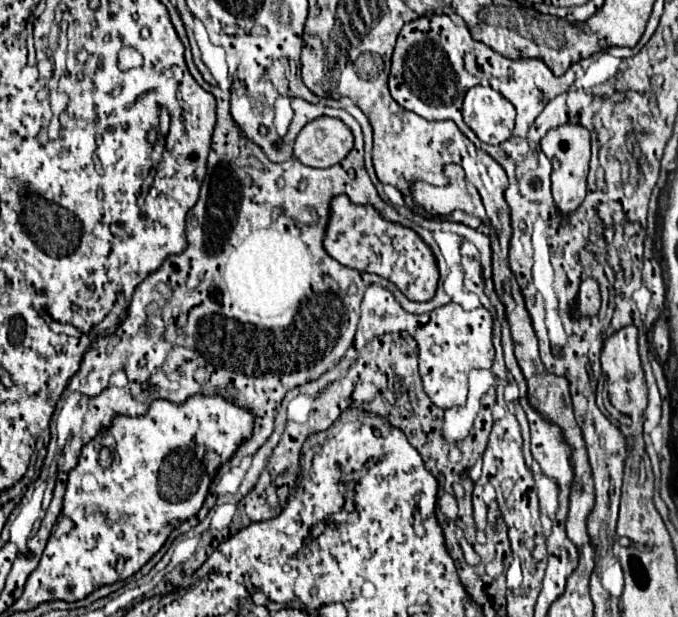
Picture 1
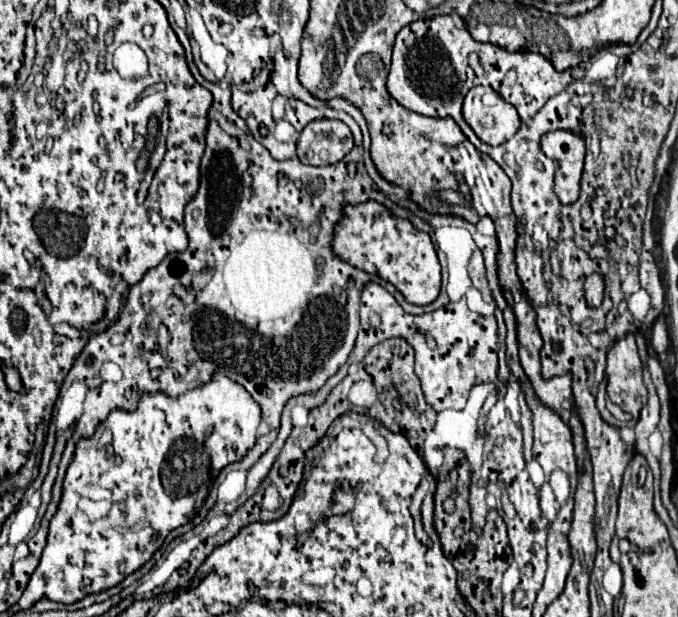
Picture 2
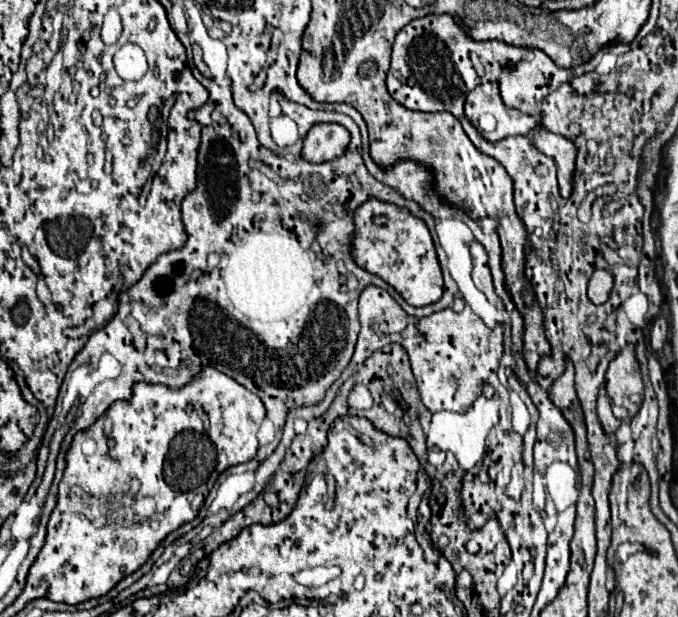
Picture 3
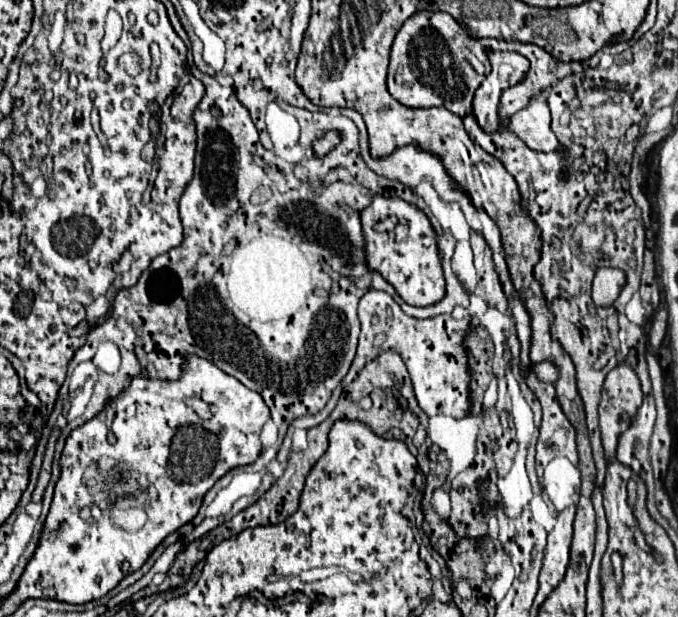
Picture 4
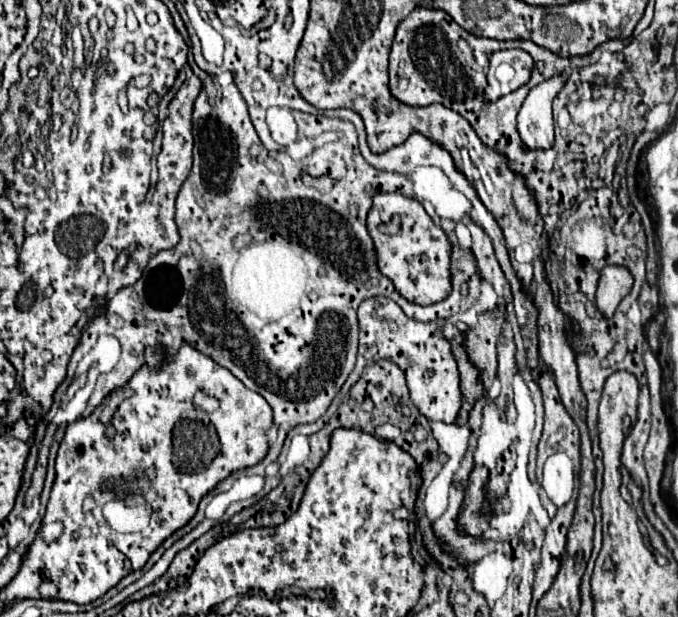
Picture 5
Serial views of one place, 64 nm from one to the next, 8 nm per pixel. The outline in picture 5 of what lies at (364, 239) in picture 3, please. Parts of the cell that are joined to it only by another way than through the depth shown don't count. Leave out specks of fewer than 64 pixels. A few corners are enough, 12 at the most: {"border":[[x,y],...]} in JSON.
{"border":[[376,194],[378,268],[414,304],[450,292],[450,242],[422,204]]}

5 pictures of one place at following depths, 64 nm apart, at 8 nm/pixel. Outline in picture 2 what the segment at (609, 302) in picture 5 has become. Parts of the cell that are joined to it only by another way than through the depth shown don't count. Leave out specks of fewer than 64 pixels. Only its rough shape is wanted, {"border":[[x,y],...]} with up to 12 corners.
{"border":[[600,274],[584,282],[584,298],[590,308],[598,308],[604,297]]}

